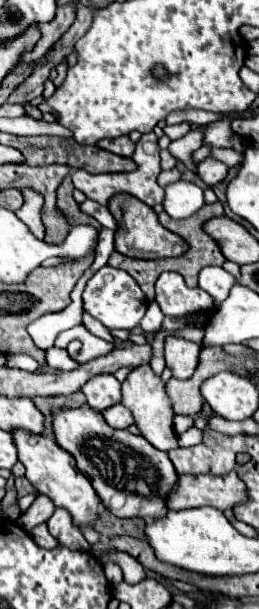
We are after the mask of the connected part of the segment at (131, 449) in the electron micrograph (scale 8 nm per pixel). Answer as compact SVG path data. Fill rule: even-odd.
M55 408L53 432L57 444L75 456L77 468L87 474L111 514L143 520L159 520L167 514L167 498L177 488L179 474L169 456L151 446L143 436L111 428L101 412L91 408Z

